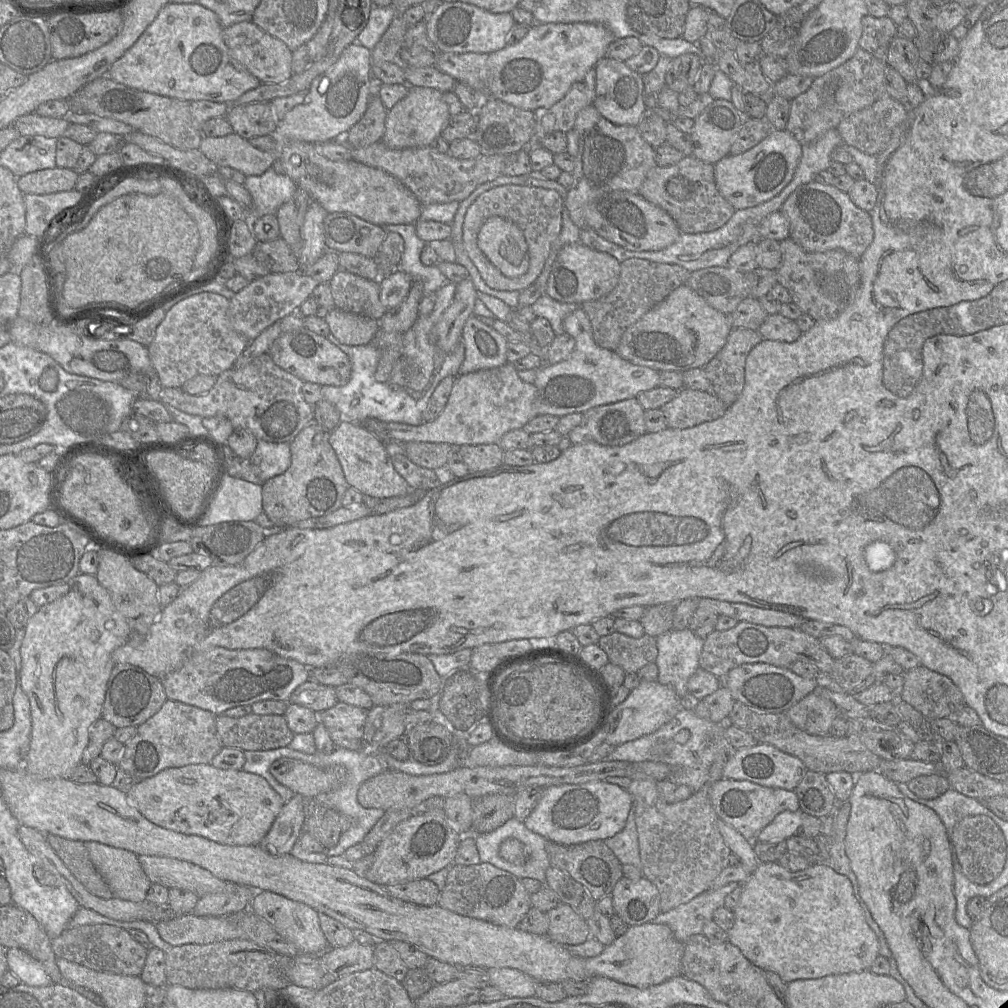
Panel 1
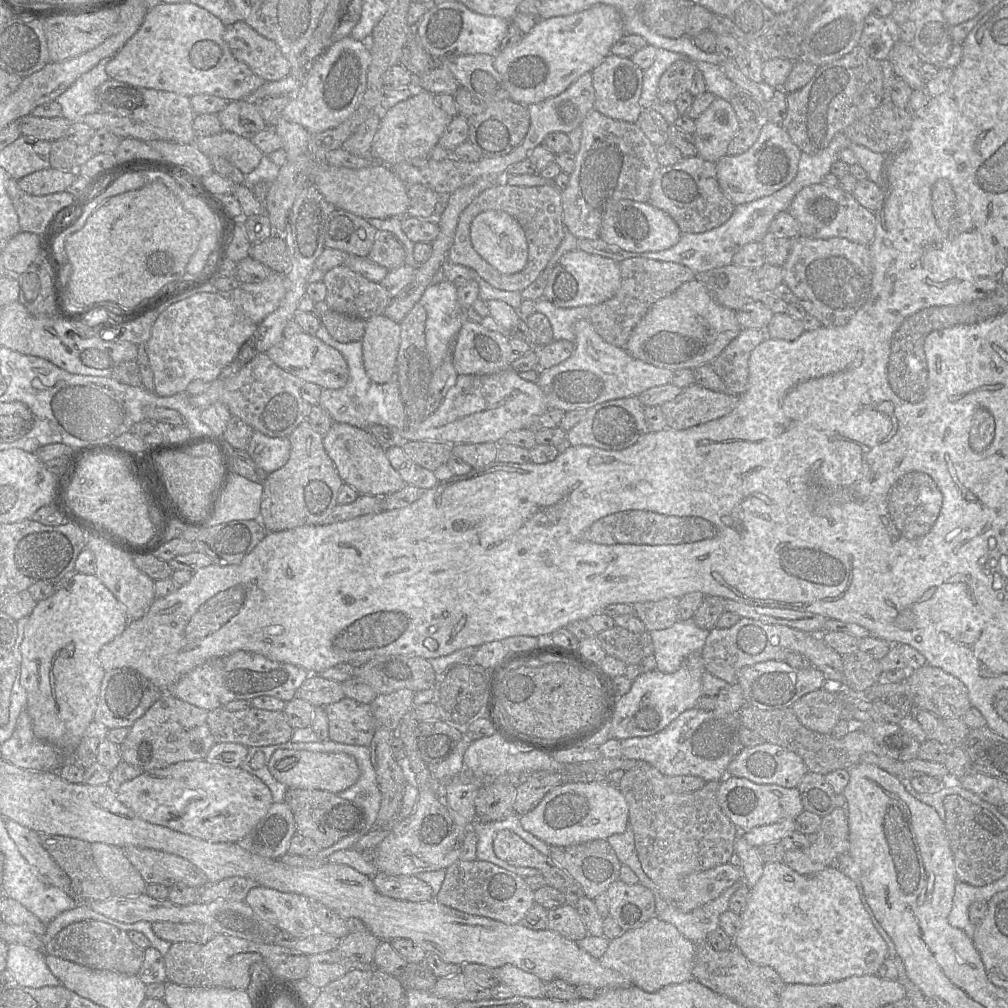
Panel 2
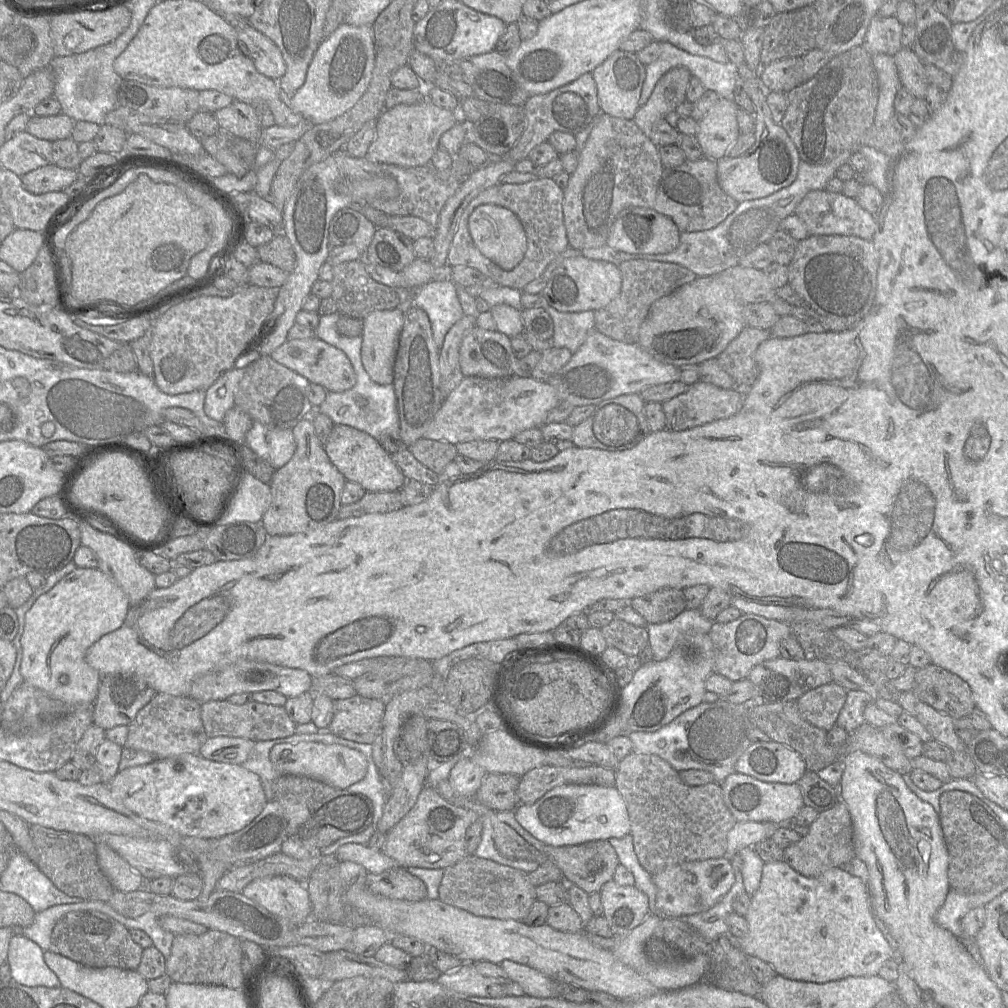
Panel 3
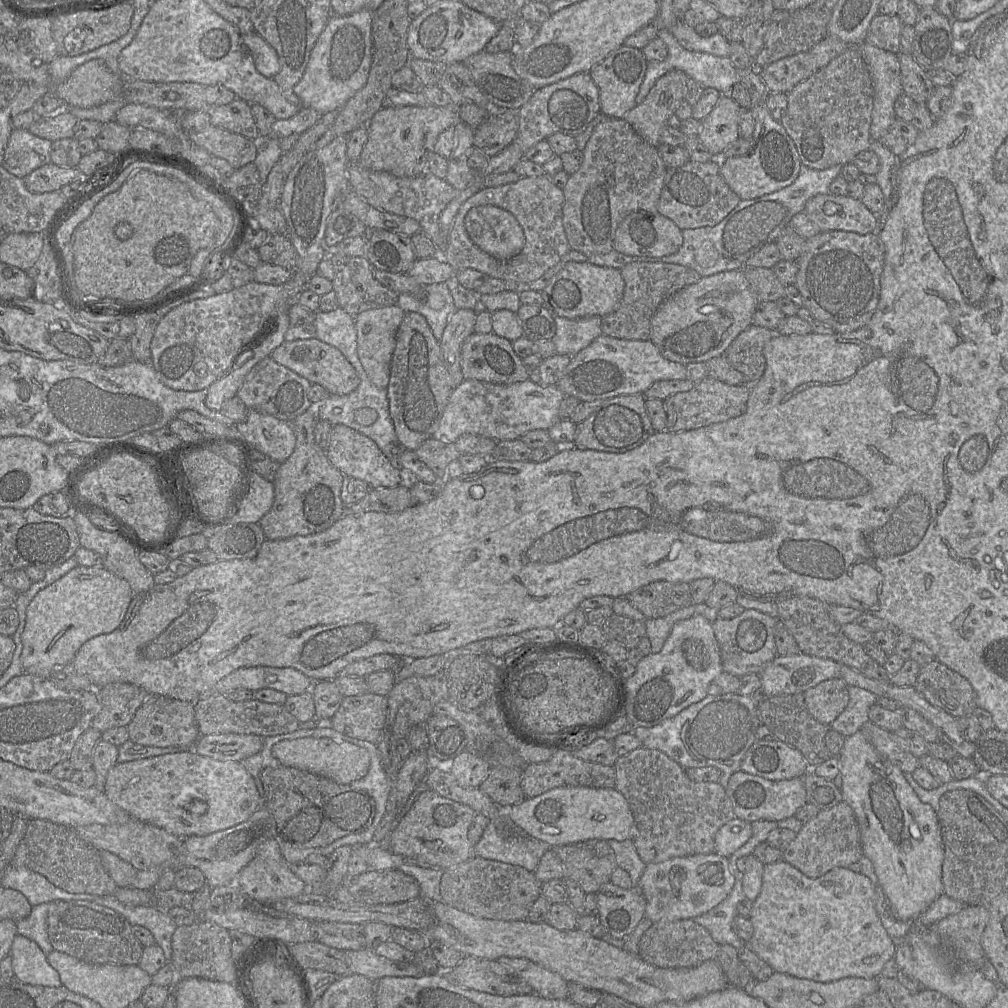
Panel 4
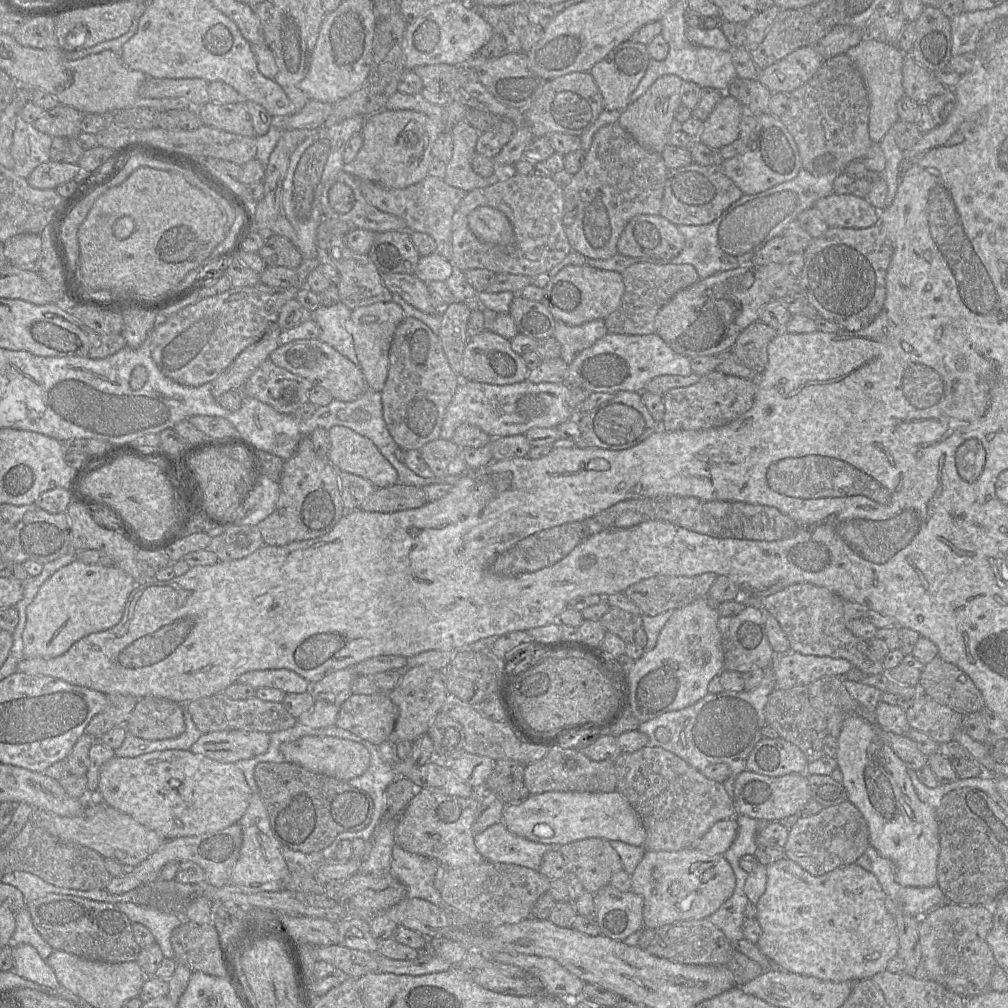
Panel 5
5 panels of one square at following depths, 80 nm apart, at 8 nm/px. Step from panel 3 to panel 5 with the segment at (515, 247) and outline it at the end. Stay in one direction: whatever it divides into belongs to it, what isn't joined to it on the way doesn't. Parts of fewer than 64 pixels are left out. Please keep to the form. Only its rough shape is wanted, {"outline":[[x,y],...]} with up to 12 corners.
{"outline":[[484,206],[468,216],[482,242],[506,245],[513,227],[501,211]]}

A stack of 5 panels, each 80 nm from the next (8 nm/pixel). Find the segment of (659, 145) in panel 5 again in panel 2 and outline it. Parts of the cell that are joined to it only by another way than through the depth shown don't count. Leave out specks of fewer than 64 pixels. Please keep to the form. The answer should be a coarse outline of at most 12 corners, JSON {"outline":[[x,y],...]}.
{"outline":[[689,59],[674,62],[659,80],[657,100],[689,92],[696,72]]}

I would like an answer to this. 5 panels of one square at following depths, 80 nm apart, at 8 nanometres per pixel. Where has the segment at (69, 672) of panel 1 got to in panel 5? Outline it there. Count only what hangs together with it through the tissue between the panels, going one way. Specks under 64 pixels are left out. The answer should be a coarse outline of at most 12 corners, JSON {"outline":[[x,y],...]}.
{"outline":[[75,560],[26,609],[24,658],[115,626],[135,588]]}

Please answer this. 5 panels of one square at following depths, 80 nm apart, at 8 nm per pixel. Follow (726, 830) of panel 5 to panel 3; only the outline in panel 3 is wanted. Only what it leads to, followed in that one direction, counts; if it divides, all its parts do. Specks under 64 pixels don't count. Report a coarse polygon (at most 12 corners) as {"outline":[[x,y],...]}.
{"outline":[[736,822],[727,835],[724,857],[770,839],[774,822]]}

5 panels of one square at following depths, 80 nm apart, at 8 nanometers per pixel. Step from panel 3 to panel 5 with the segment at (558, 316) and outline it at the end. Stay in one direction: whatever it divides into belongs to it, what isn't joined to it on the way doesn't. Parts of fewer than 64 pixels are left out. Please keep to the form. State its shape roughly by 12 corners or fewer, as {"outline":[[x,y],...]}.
{"outline":[[604,320],[556,321],[553,337],[569,365],[608,333]]}

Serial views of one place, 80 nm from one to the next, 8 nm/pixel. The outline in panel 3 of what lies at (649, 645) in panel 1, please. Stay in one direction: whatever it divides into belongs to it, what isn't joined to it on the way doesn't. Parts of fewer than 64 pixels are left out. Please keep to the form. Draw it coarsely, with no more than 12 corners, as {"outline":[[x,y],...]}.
{"outline":[[614,619],[601,628],[607,646],[629,656],[649,644],[645,627]]}

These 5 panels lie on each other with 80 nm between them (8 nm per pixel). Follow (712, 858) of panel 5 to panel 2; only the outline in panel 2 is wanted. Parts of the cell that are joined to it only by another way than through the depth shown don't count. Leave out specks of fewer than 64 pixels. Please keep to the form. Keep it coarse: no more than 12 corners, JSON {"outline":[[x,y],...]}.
{"outline":[[729,863],[683,878],[685,896],[675,906],[692,911],[740,880]]}

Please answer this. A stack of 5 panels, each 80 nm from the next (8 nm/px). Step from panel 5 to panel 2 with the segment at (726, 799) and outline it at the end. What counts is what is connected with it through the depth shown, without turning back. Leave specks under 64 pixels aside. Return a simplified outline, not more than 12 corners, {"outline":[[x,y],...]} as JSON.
{"outline":[[649,763],[618,788],[644,873],[666,902],[729,862],[720,781],[676,793]]}

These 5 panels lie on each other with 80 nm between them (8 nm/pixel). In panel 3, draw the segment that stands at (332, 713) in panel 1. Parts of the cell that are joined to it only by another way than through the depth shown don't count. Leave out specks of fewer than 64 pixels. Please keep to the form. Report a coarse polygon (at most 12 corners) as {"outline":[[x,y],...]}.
{"outline":[[355,694],[333,701],[327,729],[372,744],[386,699]]}

